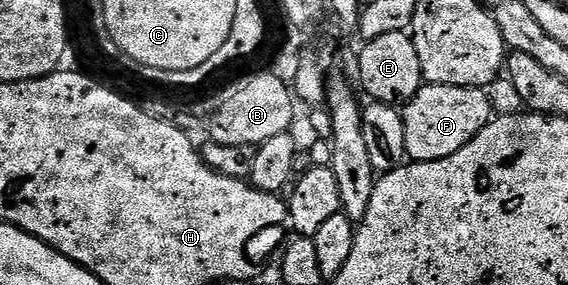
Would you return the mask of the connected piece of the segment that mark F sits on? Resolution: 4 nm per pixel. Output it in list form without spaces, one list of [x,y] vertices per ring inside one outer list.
[[[422,83],[401,112],[403,134],[407,134],[407,157],[413,162],[447,158],[463,150],[494,116],[488,91],[484,88]]]

